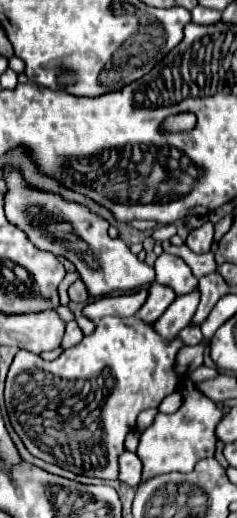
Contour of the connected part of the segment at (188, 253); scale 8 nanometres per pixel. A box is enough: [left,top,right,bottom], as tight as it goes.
[163,241,217,277]

